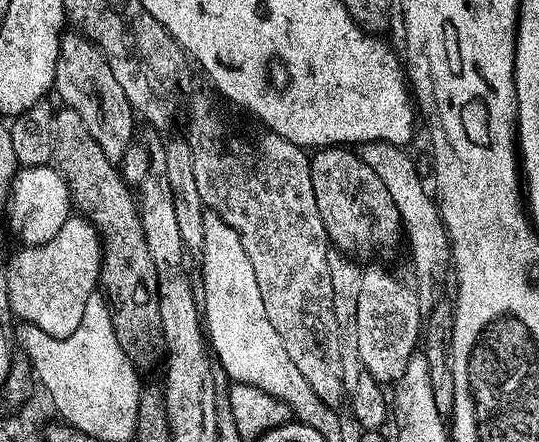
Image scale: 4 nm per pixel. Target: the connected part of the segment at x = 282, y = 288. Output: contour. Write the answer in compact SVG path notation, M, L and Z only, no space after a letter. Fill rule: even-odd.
M156 20L153 40L157 42L155 46L159 46L155 48L157 80L155 86L141 86L138 115L152 120L156 129L180 108L188 115L185 139L204 209L216 212L237 230L241 246L245 246L245 254L249 254L249 262L253 262L265 314L269 322L273 322L273 330L284 340L293 366L301 370L301 378L313 386L313 394L317 394L323 404L332 410L338 409L347 392L341 370L344 333L333 306L333 282L329 279L333 245L327 239L325 222L321 222L321 210L317 210L317 197L313 194L311 156L293 142L269 131L264 131L263 137L252 146L255 157L251 164L235 156L235 136L215 105L216 97L198 88L200 77L183 47L169 35L165 26L159 28ZM179 96L183 96L183 104L179 104Z

